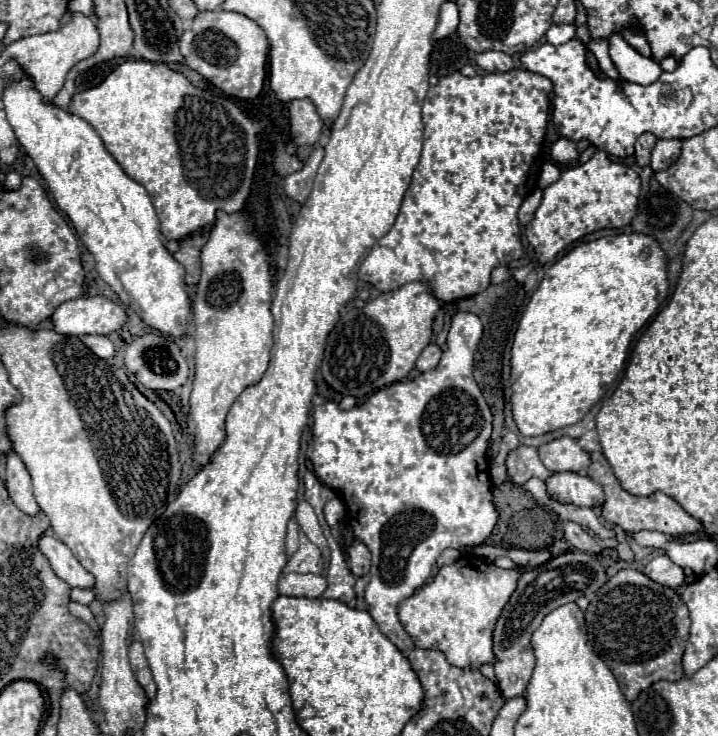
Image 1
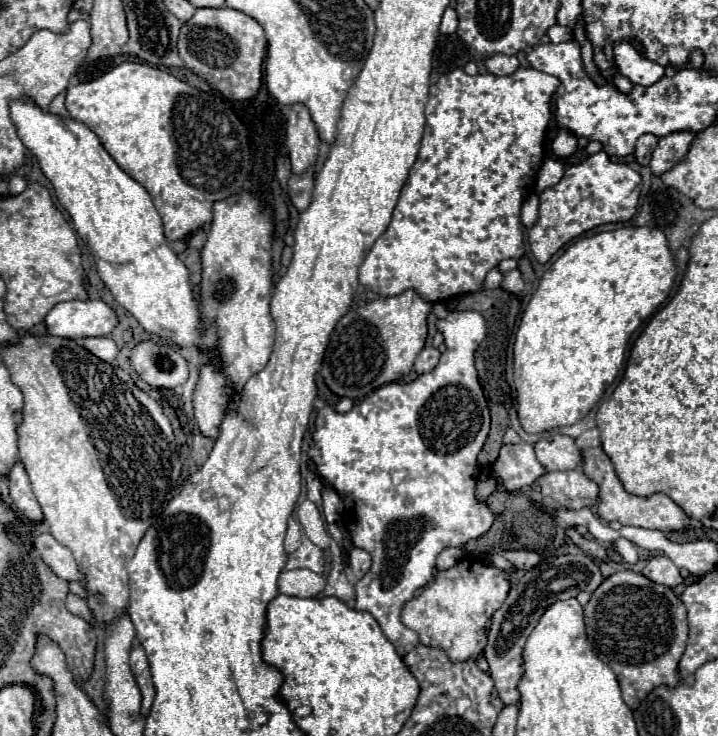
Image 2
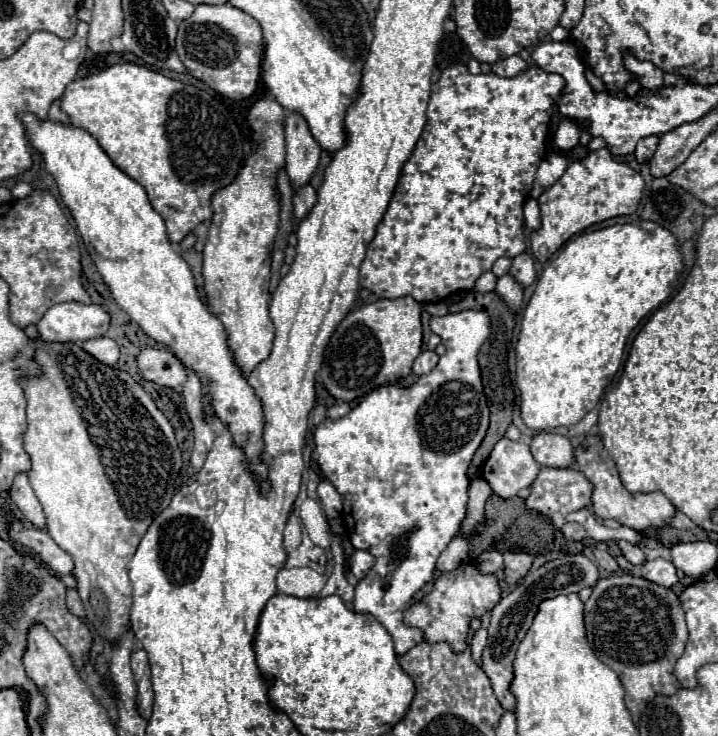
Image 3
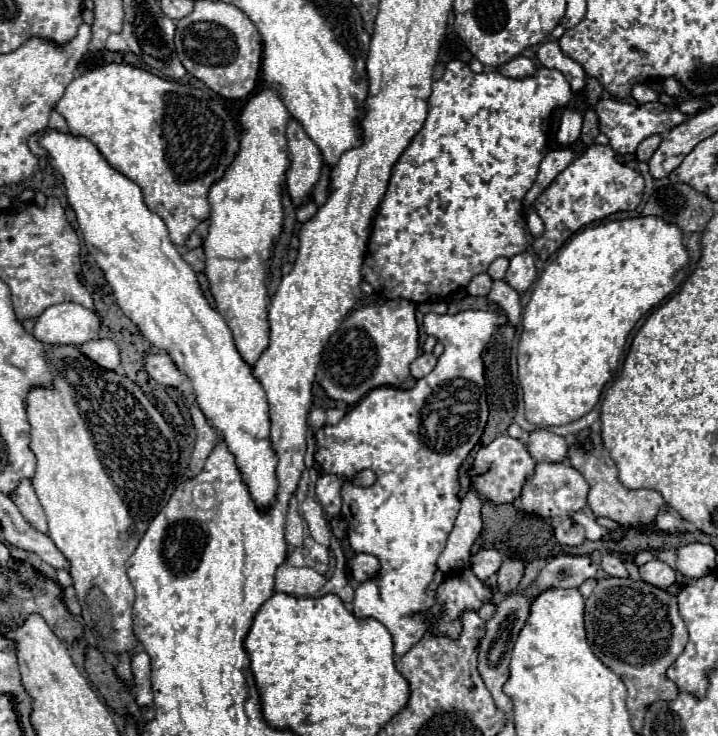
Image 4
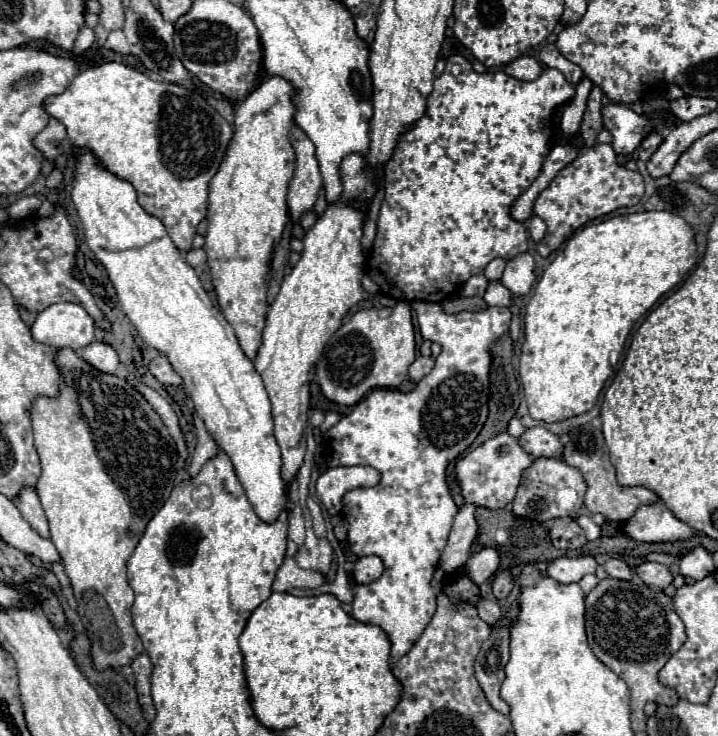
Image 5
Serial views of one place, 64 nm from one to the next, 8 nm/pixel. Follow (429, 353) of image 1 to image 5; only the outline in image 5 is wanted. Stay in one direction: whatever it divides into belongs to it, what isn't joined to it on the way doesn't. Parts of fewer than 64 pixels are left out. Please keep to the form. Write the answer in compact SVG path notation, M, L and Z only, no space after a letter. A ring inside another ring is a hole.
M418 356L418 358L412 362L412 366L410 366L410 378L412 378L414 382L418 382L418 380L422 380L432 368L434 368L434 358L432 358L432 356L428 356L428 358Z

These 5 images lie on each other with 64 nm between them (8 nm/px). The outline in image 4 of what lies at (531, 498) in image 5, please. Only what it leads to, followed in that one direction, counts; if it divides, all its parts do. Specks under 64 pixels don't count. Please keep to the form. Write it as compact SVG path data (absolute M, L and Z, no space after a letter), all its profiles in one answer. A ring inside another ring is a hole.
M536 464L536 474L524 484L520 508L540 518L570 516L586 506L588 490L590 490L588 482L576 468L566 466L566 464Z

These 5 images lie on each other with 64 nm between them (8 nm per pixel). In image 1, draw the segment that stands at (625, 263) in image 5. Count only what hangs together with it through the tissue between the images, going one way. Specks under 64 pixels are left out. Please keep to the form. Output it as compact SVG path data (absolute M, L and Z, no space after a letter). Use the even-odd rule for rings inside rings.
M618 234L618 236L606 236L594 242L586 242L576 246L572 252L568 252L564 258L560 258L542 278L540 286L536 288L536 292L532 294L528 306L524 308L524 314L520 318L518 330L514 334L514 344L512 344L512 358L510 358L510 382L512 382L512 418L520 430L522 436L542 436L548 434L552 430L560 430L564 426L572 426L576 422L580 422L588 410L606 394L606 388L614 382L616 374L620 372L620 368L626 362L628 356L628 348L632 342L632 336L658 312L660 304L666 300L668 296L668 280L666 280L666 258L662 248L658 246L658 242L646 234Z

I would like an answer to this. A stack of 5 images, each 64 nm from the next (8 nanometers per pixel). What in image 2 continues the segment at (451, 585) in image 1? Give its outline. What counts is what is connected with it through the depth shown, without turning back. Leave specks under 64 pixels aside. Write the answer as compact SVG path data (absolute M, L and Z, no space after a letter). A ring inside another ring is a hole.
M462 558L456 566L440 570L420 596L408 600L402 608L402 624L414 630L424 646L446 650L452 662L478 660L484 656L492 614L504 604L510 592L510 576L482 560Z

